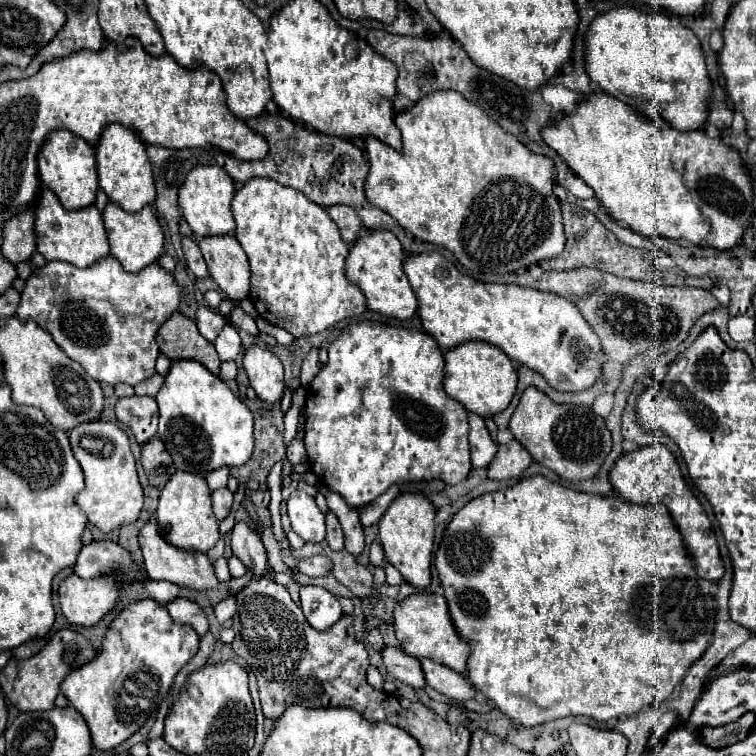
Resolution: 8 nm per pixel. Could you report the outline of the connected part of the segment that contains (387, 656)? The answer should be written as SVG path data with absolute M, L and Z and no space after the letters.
M385 646L385 650L381 652L383 662L387 666L387 670L401 682L413 686L413 688L425 688L425 676L421 672L421 664L417 658L405 654L399 648L391 648Z

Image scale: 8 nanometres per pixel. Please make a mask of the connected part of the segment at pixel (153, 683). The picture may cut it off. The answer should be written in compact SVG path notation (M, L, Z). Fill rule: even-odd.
M141 600L125 608L111 622L95 660L61 682L61 692L89 726L93 748L113 750L135 734L159 708L175 674L195 656L197 648L199 636L195 630L175 624L159 602Z

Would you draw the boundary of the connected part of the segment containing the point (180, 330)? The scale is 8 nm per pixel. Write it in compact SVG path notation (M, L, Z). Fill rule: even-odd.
M181 312L171 316L157 334L157 344L161 354L169 360L195 360L203 364L209 372L219 376L221 360L217 356L215 346L205 340L195 322Z

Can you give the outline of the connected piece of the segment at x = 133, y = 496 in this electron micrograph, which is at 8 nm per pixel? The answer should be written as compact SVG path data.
M91 422L79 424L69 432L71 448L75 458L85 472L85 488L75 498L75 504L87 514L89 524L99 528L103 534L133 524L143 508L143 488L137 478L135 458L129 448L129 436L113 422Z

